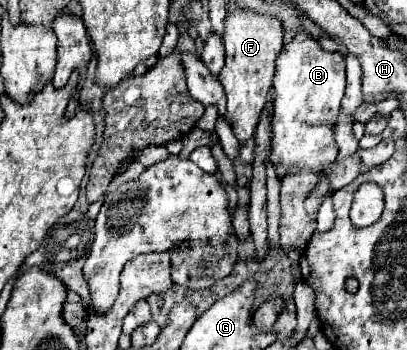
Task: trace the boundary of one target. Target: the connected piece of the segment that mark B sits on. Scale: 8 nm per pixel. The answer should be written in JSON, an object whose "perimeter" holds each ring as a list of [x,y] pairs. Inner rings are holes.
{"perimeter":[[[298,31],[290,43],[286,43],[276,59],[274,77],[274,149],[272,163],[276,169],[284,167],[308,167],[318,171],[324,165],[336,161],[338,147],[334,143],[334,123],[338,119],[340,101],[346,91],[344,57],[330,53],[306,31]]]}

